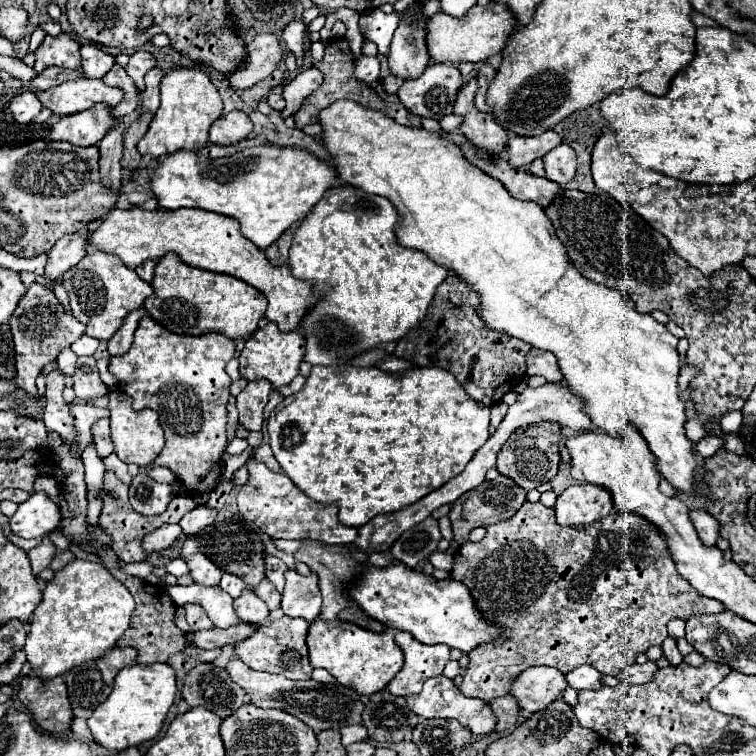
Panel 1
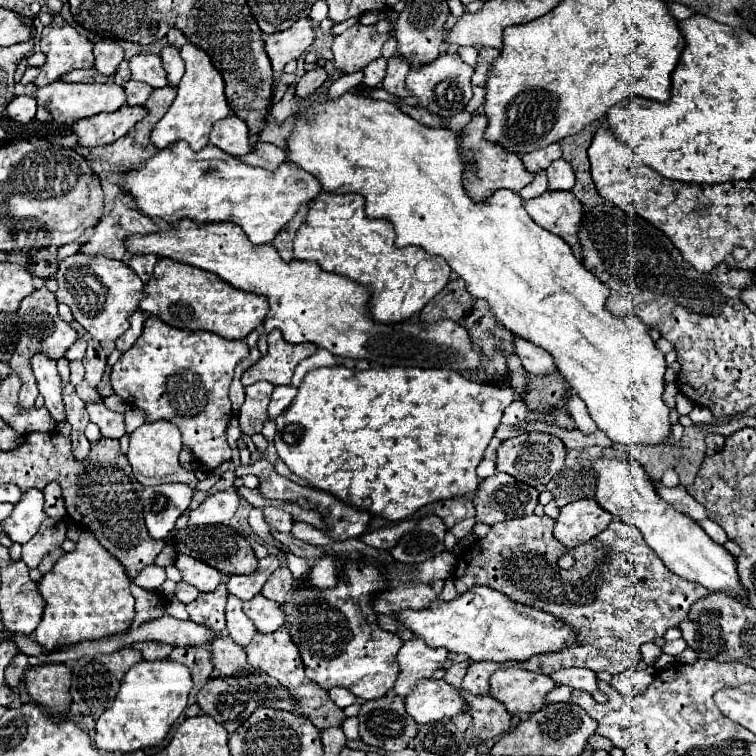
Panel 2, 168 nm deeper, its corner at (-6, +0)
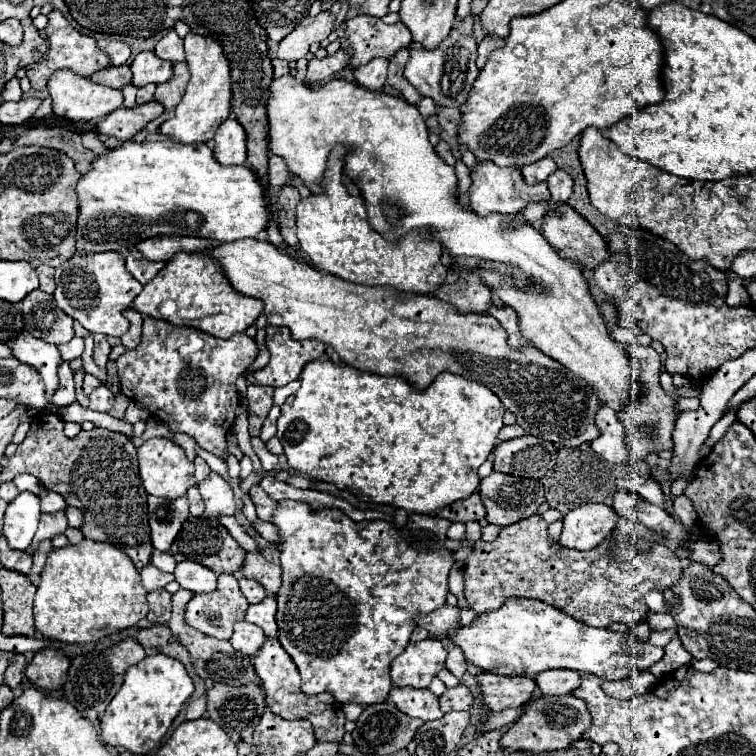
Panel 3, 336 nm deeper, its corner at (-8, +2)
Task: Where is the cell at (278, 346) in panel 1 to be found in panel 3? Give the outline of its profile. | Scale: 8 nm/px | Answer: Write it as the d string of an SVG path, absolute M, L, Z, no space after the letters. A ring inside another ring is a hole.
M266 326L266 348L270 350L272 358L266 368L252 372L248 376L248 384L258 386L286 386L292 380L298 380L306 362L320 358L324 354L324 342L320 340L306 340L296 342L290 338L290 330L280 326Z

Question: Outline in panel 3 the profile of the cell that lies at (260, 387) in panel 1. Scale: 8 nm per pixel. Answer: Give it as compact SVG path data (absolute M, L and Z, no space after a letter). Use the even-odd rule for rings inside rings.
M248 386L248 412L250 412L250 436L258 436L262 430L262 424L272 408L272 394L274 388L262 388L262 386Z

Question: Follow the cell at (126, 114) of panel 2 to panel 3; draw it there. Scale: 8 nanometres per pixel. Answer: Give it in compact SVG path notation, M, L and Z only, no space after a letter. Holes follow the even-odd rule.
M150 102L150 104L142 104L136 106L132 110L128 108L120 108L114 114L110 114L108 118L104 118L98 124L98 138L106 140L106 138L118 138L122 142L132 140L134 134L138 134L140 130L146 128L146 124L154 118L158 118L164 112L164 106L160 102Z

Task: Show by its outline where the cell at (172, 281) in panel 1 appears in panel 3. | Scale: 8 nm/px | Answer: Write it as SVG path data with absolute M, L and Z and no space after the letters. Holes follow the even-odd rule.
M178 252L172 260L166 262L162 272L158 272L158 276L154 276L154 280L150 280L150 284L144 286L144 290L132 302L132 308L144 316L162 318L176 326L192 326L192 328L212 334L216 338L230 338L238 332L246 332L246 328L252 326L256 322L256 318L262 314L264 304L262 304L262 300L248 298L248 296L236 292L232 288L232 284L226 280L222 266L212 256L208 256L208 254L188 256L188 252Z

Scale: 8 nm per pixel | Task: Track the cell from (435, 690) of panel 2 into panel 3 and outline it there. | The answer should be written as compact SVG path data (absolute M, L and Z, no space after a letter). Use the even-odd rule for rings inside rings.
M394 686L386 698L388 704L394 704L400 712L410 718L420 720L438 720L444 714L438 708L438 696L434 696L428 688L414 690L414 688L398 688Z

